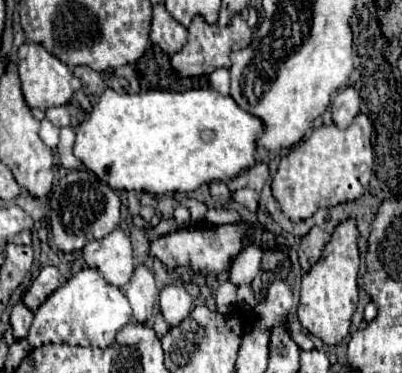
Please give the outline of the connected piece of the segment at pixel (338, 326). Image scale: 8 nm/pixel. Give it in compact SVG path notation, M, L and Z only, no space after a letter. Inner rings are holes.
M351 219L343 221L331 235L331 241L325 245L321 259L303 275L301 281L301 299L297 307L297 317L303 329L319 337L327 345L341 343L351 325L351 315L357 309L357 273L359 273L359 251L357 251L359 231Z

